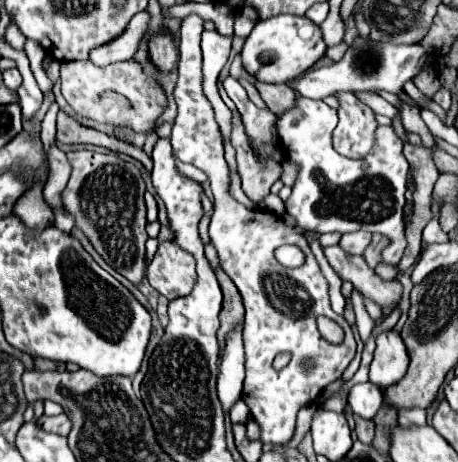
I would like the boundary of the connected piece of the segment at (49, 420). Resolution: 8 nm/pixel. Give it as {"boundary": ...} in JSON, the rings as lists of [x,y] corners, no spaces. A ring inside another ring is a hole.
{"boundary":[[[58,414],[58,416],[42,416],[38,420],[38,426],[46,432],[54,432],[54,434],[60,434],[60,436],[68,436],[70,428],[72,428],[72,422],[66,414]]]}

